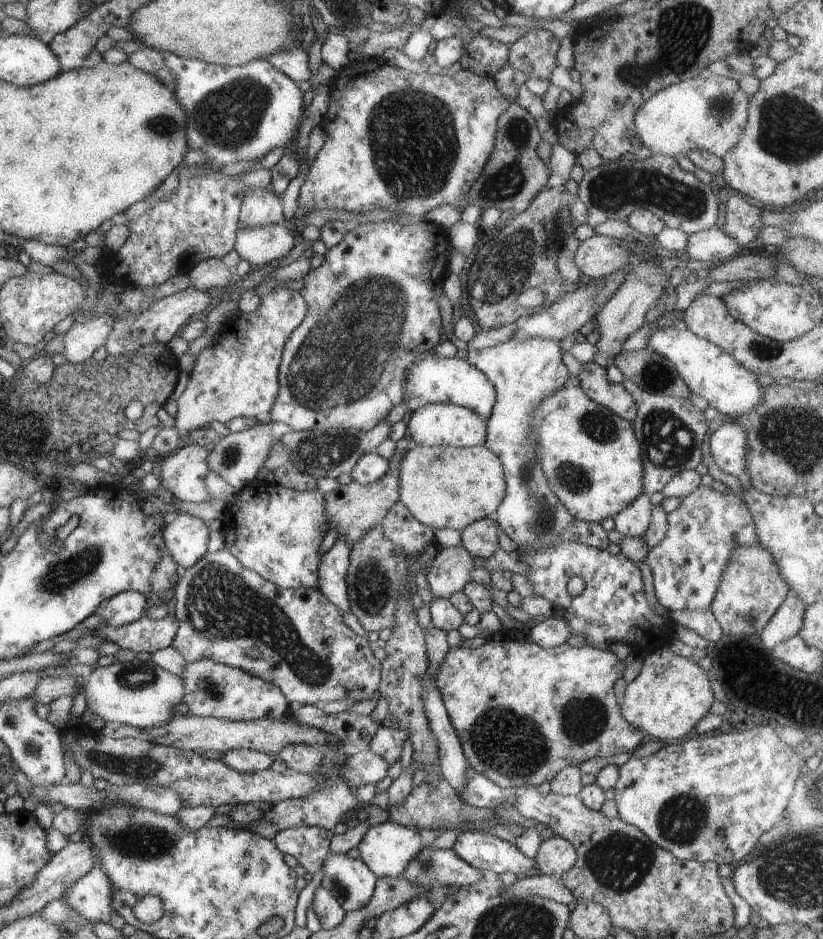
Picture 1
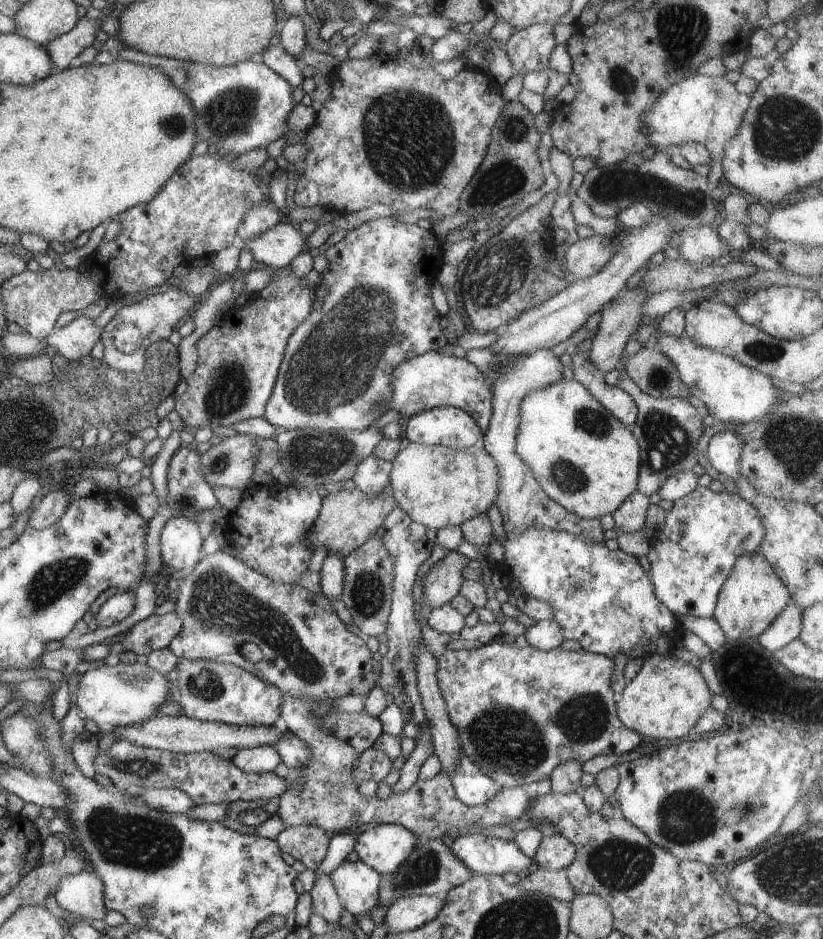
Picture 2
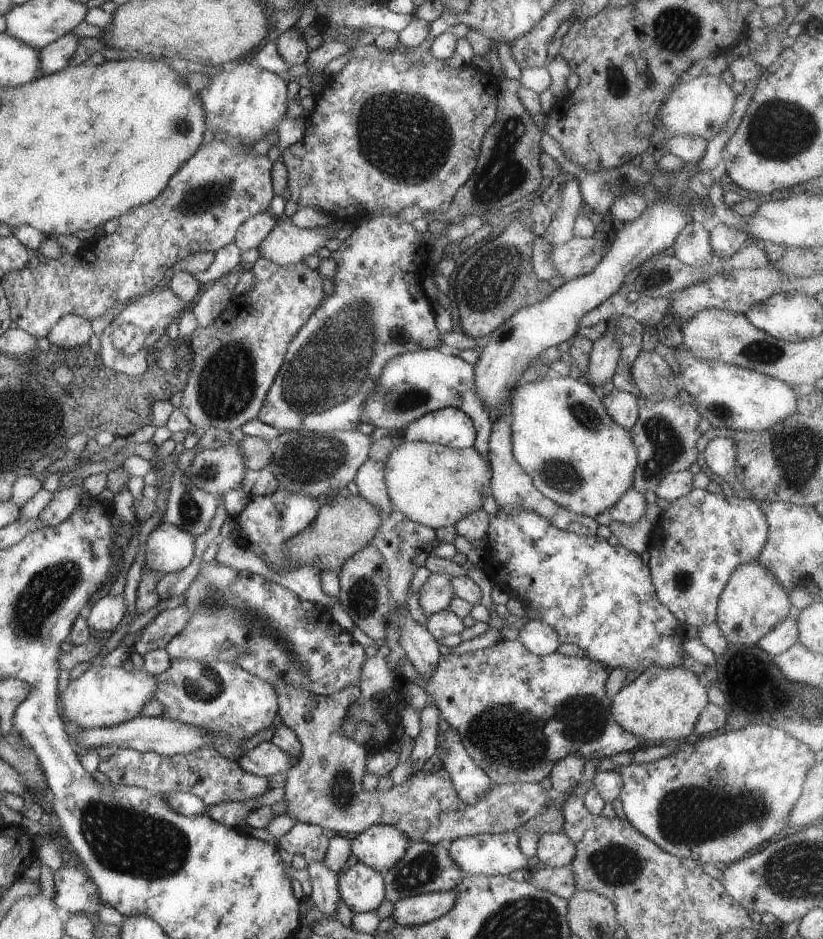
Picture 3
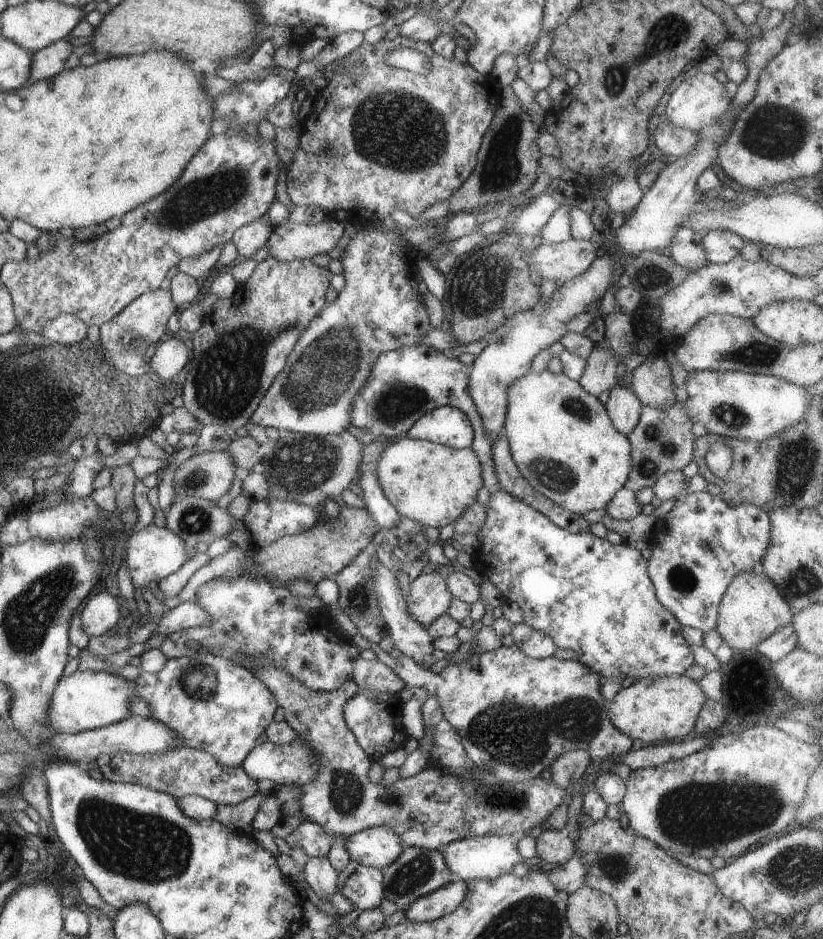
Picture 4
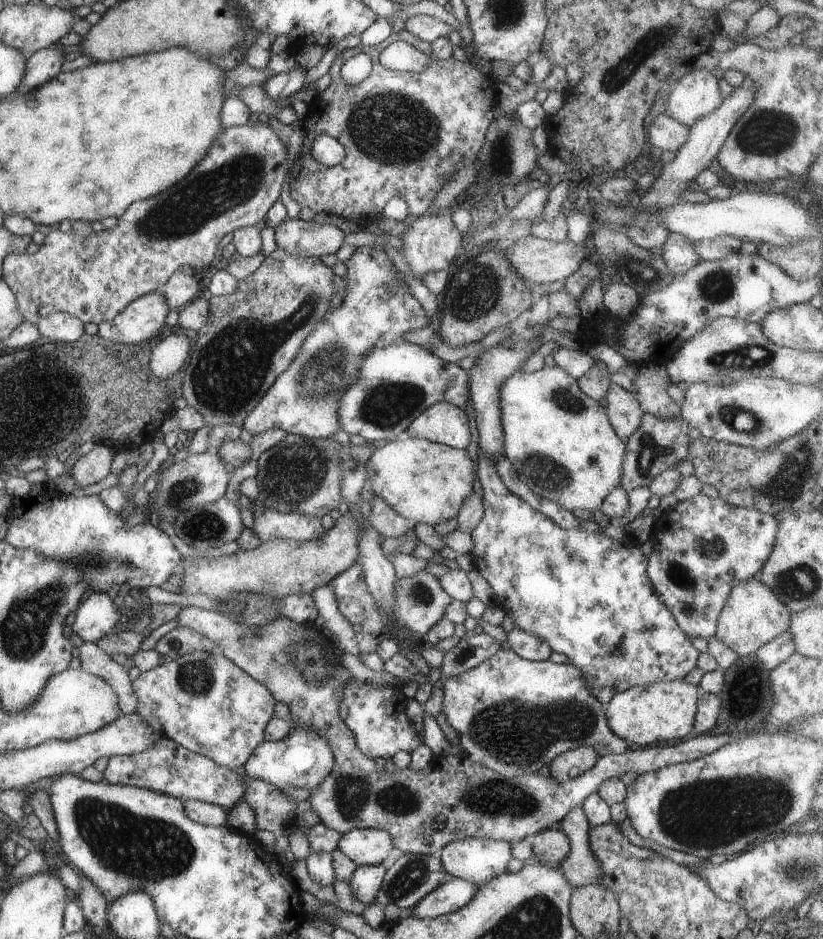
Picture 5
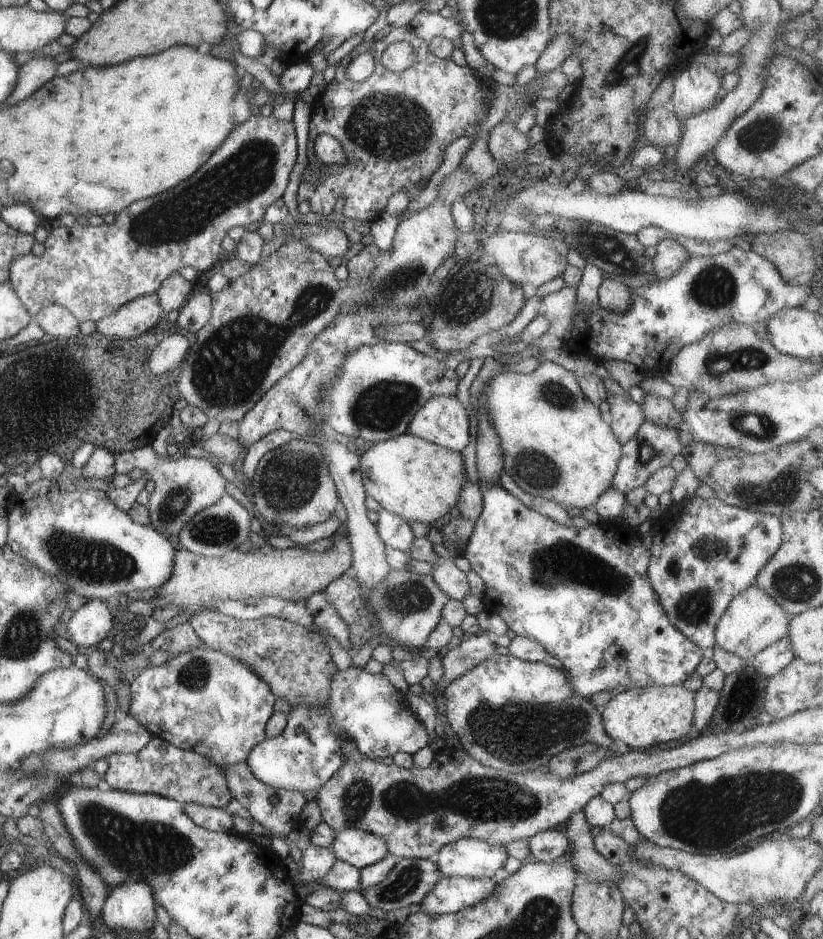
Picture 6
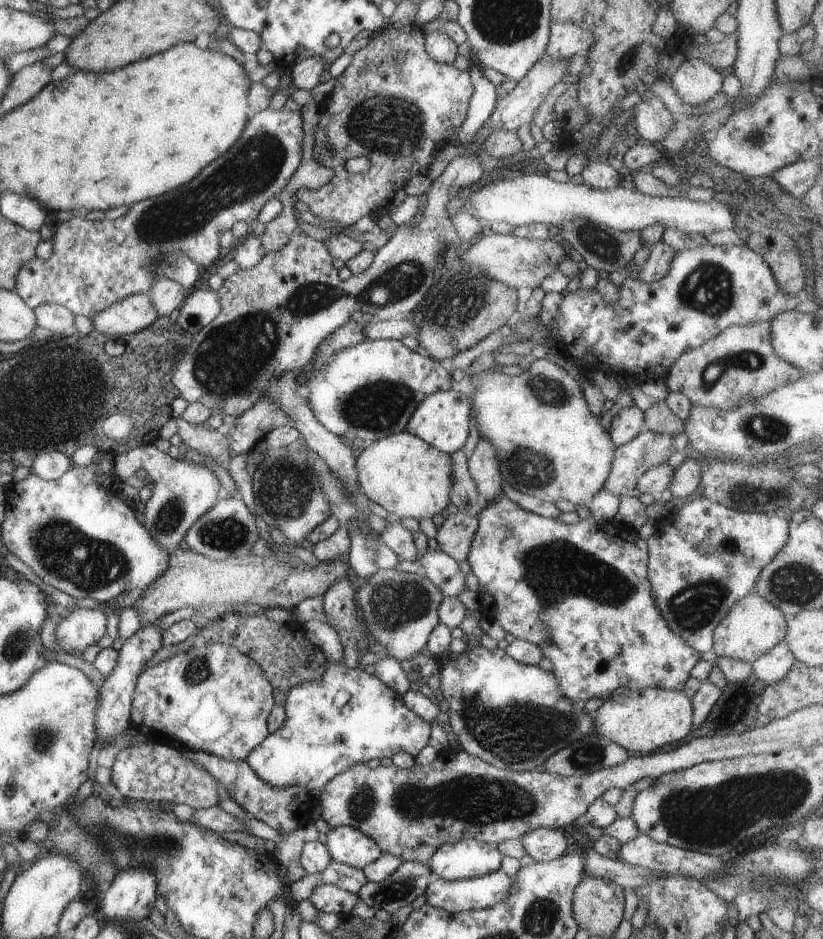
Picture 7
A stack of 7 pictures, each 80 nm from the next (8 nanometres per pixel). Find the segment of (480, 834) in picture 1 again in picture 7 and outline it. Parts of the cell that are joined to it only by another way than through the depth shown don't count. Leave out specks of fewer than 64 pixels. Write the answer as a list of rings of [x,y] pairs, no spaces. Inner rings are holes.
[[[465,839],[440,846],[427,865],[442,880],[466,880],[497,872],[503,858],[496,846]]]

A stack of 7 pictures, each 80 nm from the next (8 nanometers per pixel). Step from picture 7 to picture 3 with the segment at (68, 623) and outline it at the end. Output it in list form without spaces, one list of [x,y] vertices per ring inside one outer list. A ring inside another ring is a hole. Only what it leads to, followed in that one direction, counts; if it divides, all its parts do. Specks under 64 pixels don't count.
[[[104,596],[94,602],[90,608],[90,616],[86,620],[88,628],[92,630],[114,632],[115,628],[120,624],[121,620],[126,616],[125,598],[121,596]]]

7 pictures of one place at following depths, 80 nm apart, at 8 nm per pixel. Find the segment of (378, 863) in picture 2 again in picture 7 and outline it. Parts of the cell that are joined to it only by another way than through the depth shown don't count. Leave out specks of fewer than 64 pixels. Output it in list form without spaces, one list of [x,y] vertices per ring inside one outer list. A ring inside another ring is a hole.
[[[348,826],[329,828],[324,846],[333,861],[362,870],[383,854],[374,840]]]

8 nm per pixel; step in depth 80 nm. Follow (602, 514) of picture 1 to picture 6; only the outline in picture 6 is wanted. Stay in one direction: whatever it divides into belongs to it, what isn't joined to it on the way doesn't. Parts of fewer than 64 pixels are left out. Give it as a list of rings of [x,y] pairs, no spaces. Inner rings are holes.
[[[541,360],[540,366],[532,374],[516,374],[504,372],[496,374],[486,384],[484,388],[484,410],[488,412],[490,422],[494,424],[492,430],[496,430],[496,436],[500,438],[502,454],[504,454],[503,469],[514,478],[514,482],[522,488],[523,492],[528,492],[530,496],[541,497],[542,499],[556,502],[564,508],[578,508],[586,511],[590,507],[595,507],[598,498],[602,492],[606,492],[612,487],[612,478],[616,474],[618,460],[622,456],[622,445],[612,433],[610,426],[602,420],[602,414],[598,406],[594,406],[582,393],[577,382],[577,377],[562,366],[551,361]]]

